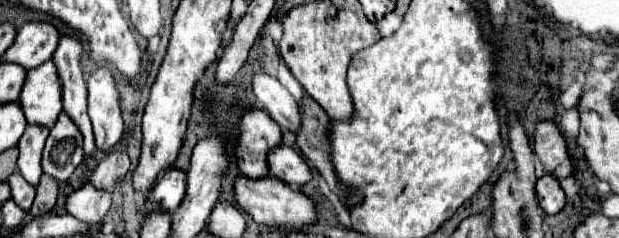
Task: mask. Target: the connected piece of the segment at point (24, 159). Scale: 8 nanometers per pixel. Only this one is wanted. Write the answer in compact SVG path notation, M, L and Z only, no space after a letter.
M26 126L24 136L18 142L20 158L18 158L18 170L24 176L24 180L32 186L38 186L38 180L42 176L42 150L44 142L48 138L48 128L42 126Z

